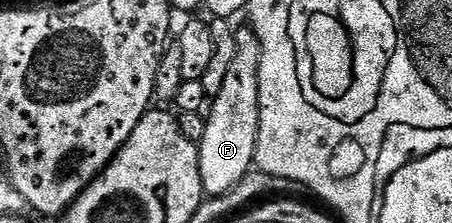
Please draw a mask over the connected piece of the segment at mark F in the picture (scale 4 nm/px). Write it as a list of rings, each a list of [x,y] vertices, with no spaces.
[[[250,26],[236,31],[236,52],[218,96],[213,97],[206,116],[206,134],[198,141],[200,173],[209,197],[226,194],[253,171],[258,142],[260,110],[261,42]]]

